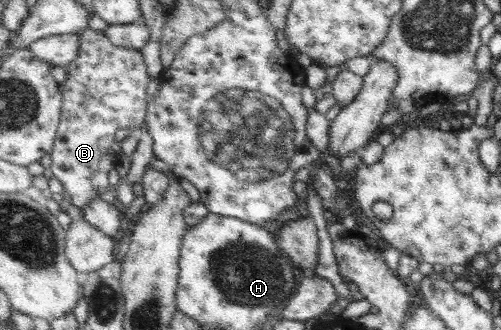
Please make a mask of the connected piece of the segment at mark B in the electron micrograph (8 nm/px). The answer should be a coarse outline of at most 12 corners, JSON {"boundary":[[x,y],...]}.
{"boundary":[[82,30],[54,175],[83,211],[115,193],[120,129],[147,123],[141,50]]}

